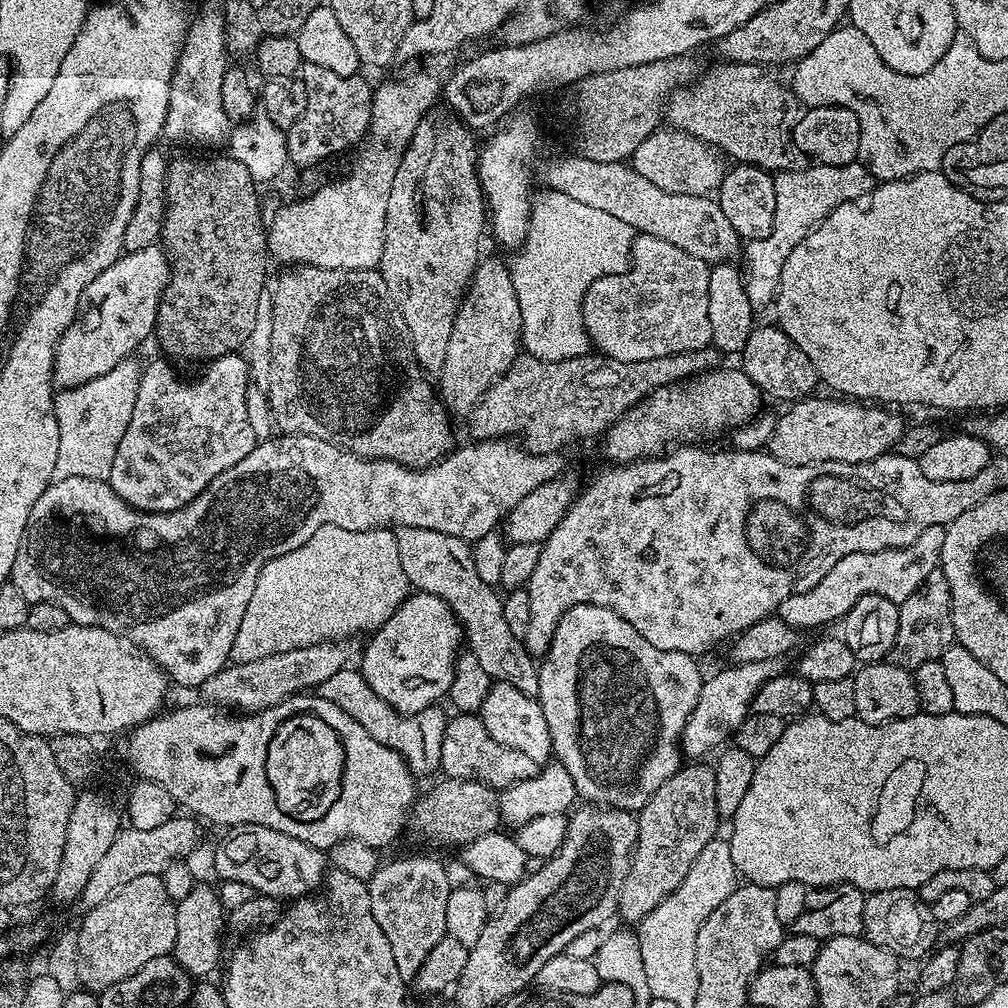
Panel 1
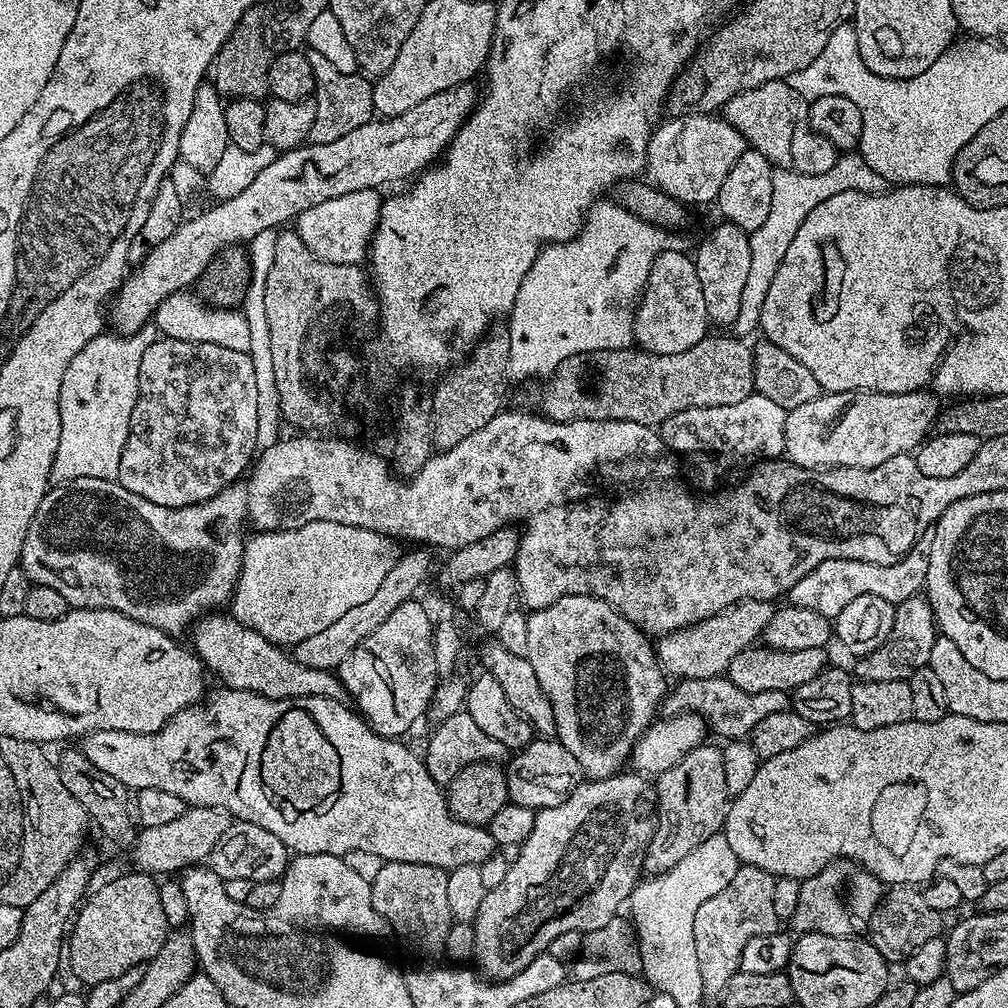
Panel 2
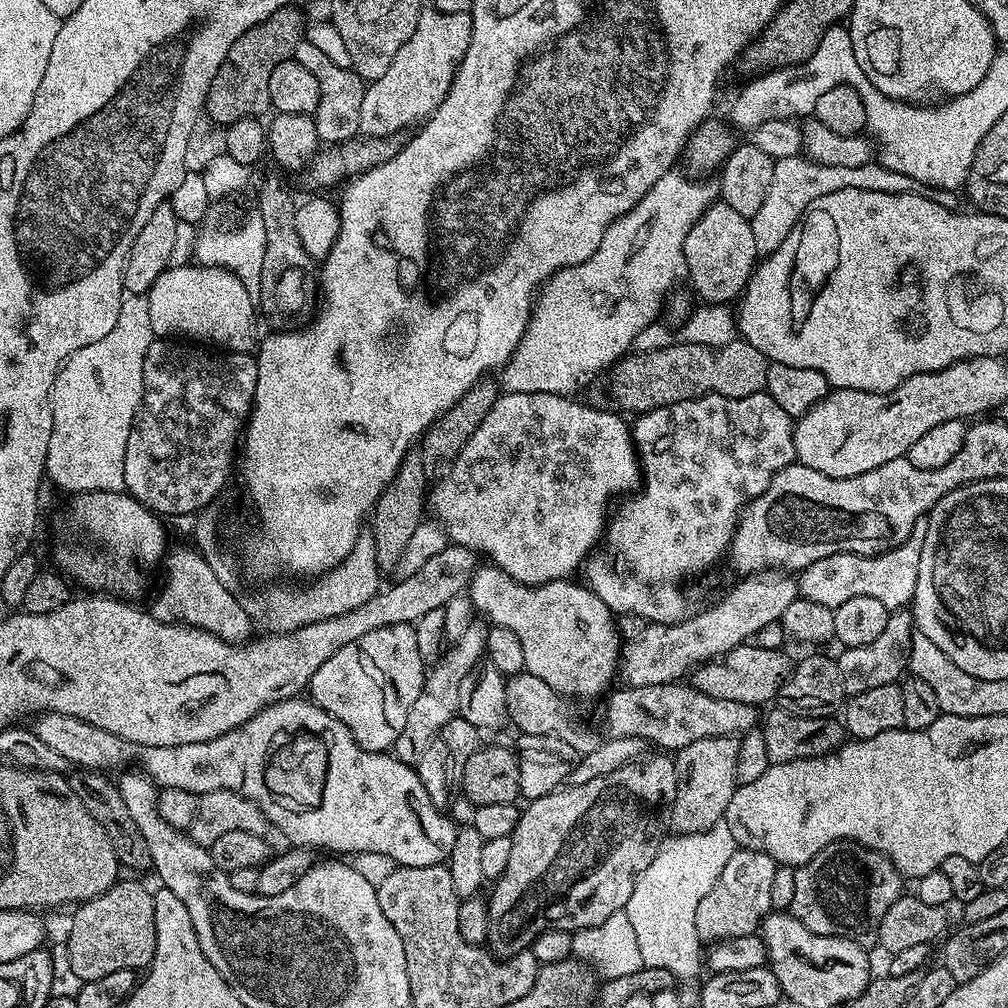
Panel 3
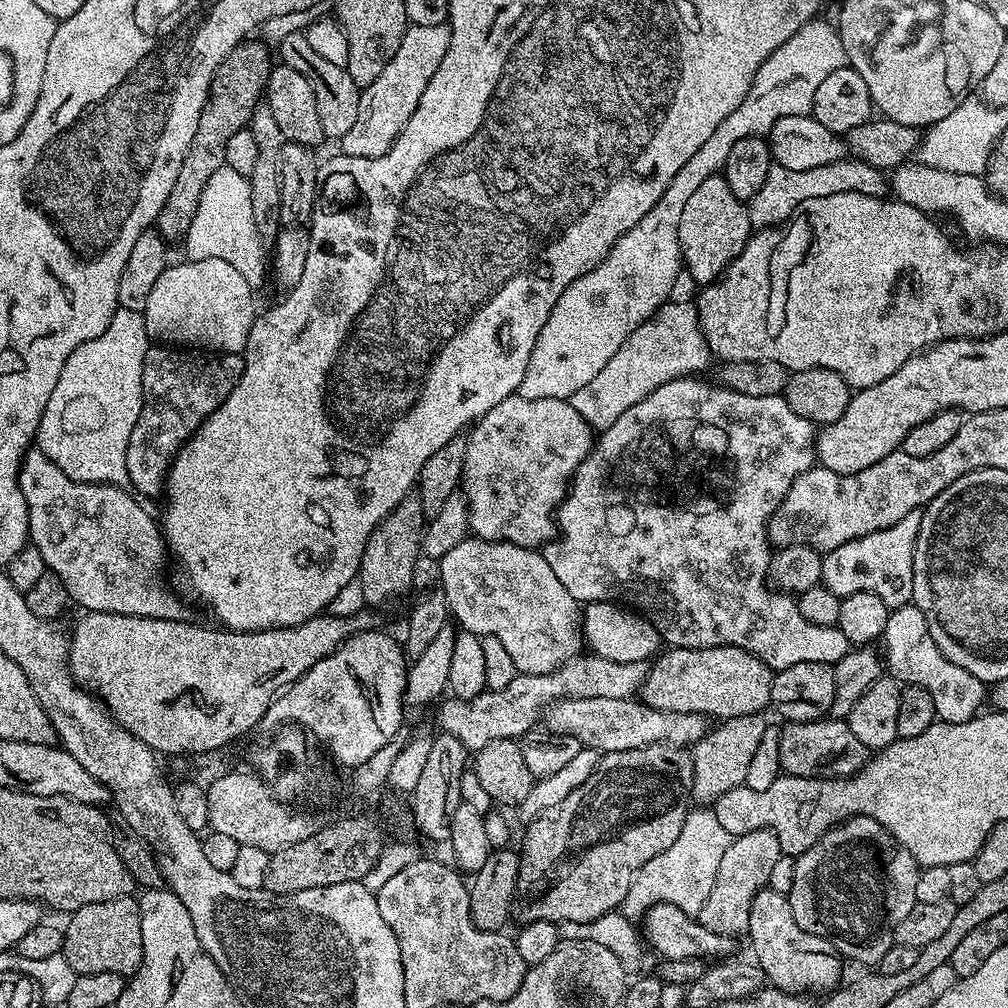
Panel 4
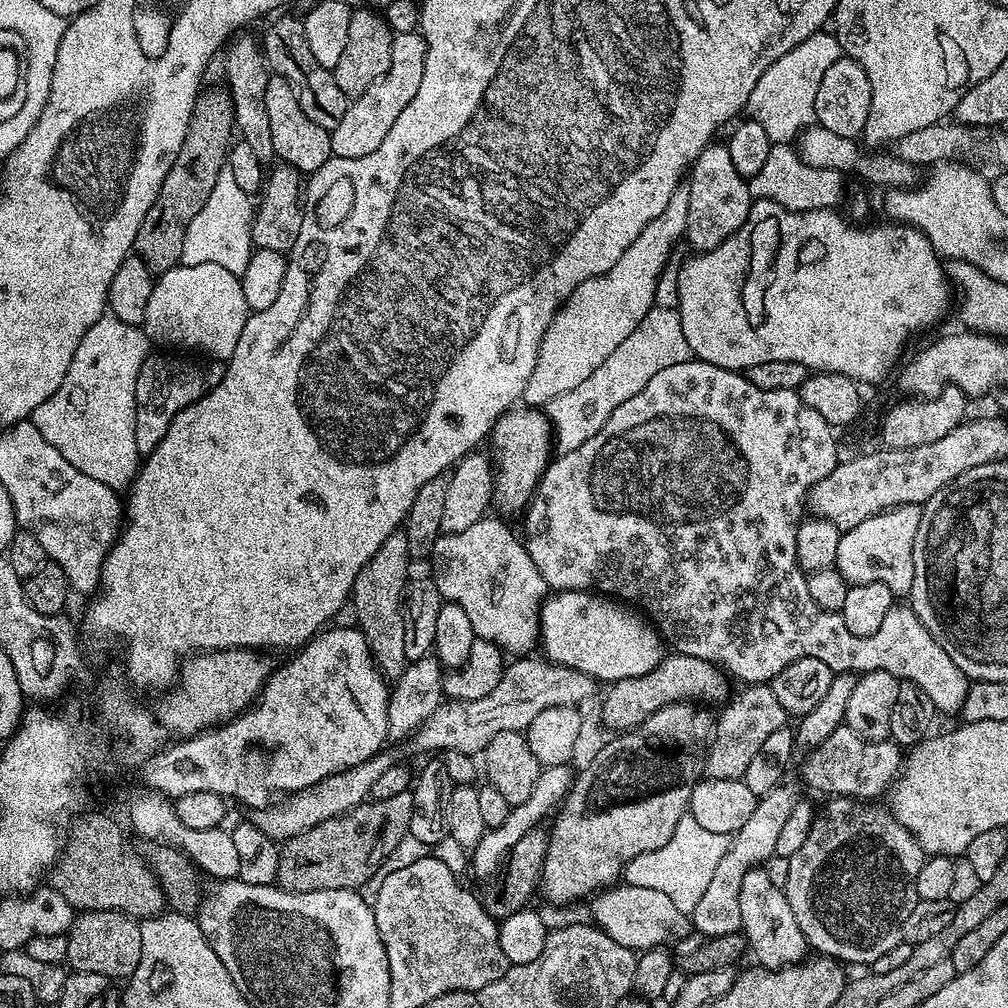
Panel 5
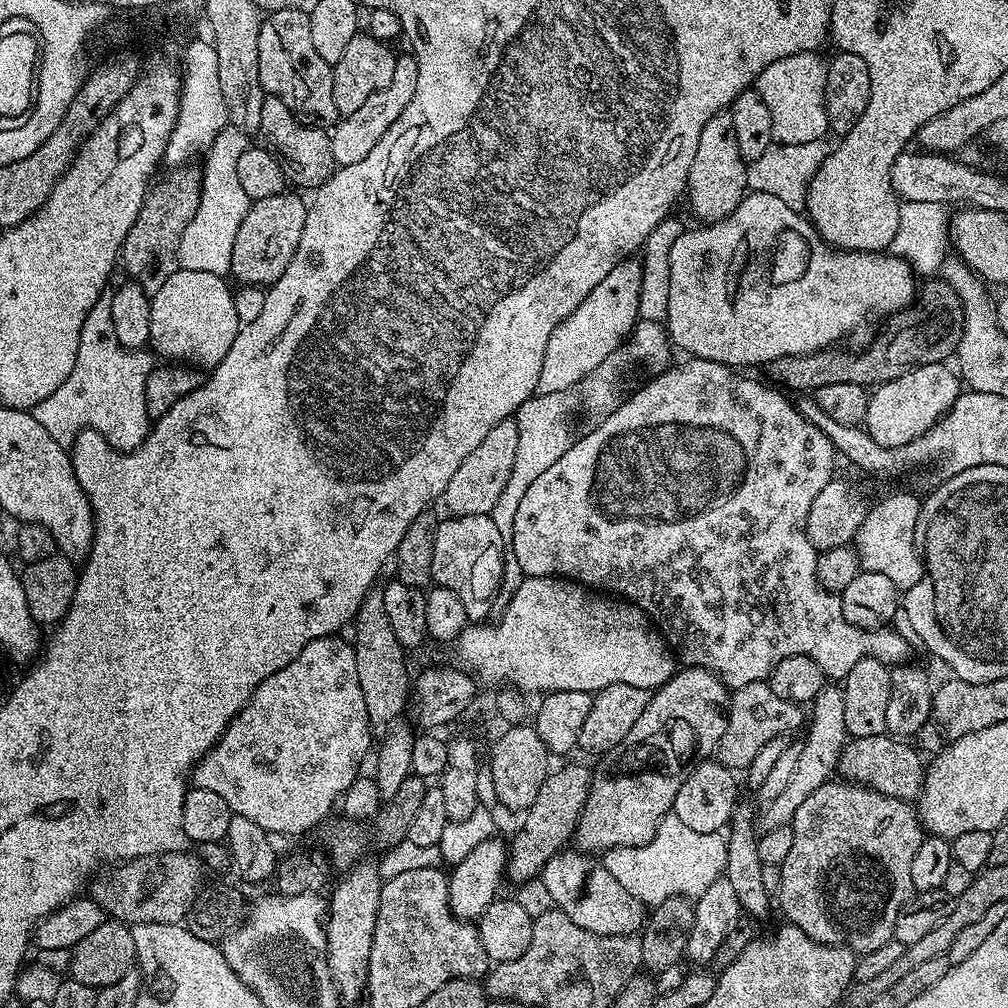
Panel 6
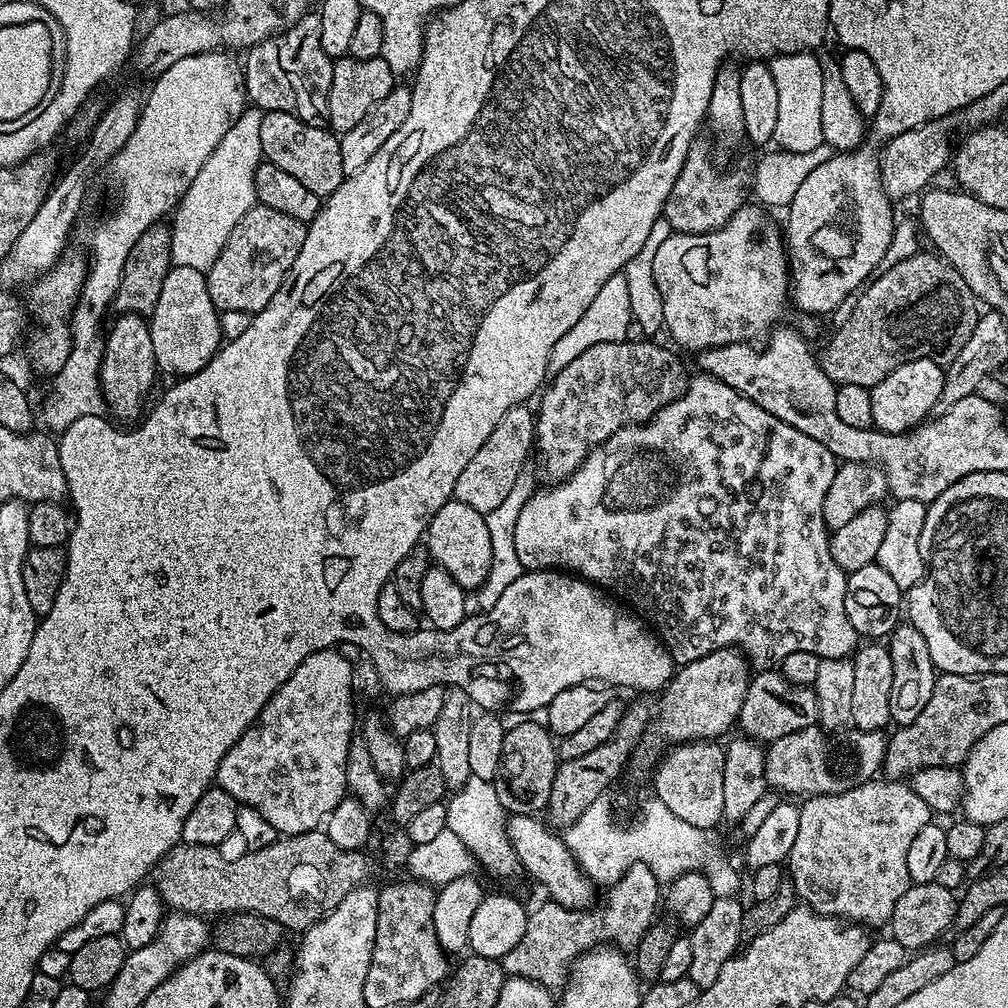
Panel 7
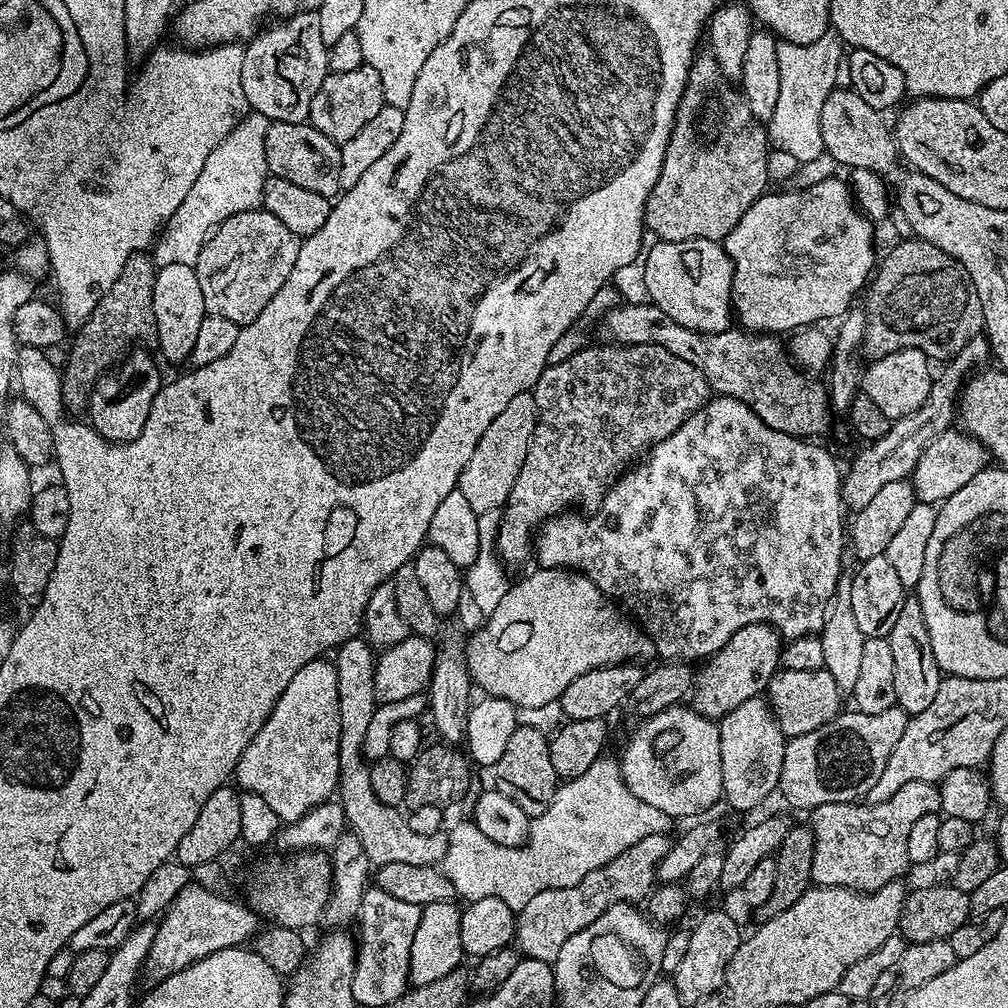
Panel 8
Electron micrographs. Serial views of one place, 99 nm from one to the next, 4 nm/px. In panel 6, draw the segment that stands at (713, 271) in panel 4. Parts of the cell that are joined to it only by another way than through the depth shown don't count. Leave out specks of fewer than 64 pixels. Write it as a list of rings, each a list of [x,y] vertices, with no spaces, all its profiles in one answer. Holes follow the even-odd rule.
[[[725,110],[714,114],[714,118],[702,126],[698,150],[694,153],[694,162],[690,162],[686,200],[692,203],[692,212],[700,219],[697,221],[701,225],[716,224],[725,220],[742,203],[748,191],[748,164],[742,154],[738,154],[732,113]]]

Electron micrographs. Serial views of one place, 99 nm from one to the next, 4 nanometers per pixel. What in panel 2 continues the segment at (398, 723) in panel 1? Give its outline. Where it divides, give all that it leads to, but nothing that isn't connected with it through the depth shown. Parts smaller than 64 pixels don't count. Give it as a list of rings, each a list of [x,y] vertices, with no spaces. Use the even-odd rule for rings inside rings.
[[[213,610],[200,617],[190,629],[192,641],[191,647],[197,656],[200,657],[205,669],[216,676],[220,676],[221,685],[237,688],[243,692],[253,692],[259,696],[265,696],[271,700],[285,700],[291,696],[325,696],[331,700],[343,701],[346,693],[344,683],[340,681],[335,671],[314,670],[307,668],[292,659],[291,655],[281,645],[272,644],[262,634],[258,634],[253,628],[245,626],[241,620],[231,614],[225,614],[220,610]]]

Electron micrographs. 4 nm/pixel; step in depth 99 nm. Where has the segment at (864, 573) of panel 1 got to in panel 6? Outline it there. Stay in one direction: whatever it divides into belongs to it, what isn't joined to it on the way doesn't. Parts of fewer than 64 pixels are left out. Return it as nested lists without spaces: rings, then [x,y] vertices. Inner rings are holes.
[[[896,492],[885,500],[873,503],[858,530],[854,547],[860,556],[863,571],[886,574],[897,590],[914,587],[924,575],[922,557],[916,542],[916,527],[920,513],[921,497],[912,492]]]

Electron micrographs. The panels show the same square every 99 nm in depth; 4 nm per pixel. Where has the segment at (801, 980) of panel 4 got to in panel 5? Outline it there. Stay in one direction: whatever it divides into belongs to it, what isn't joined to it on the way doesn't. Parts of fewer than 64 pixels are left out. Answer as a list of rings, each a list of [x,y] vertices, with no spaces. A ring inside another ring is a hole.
[[[764,866],[751,868],[746,878],[742,878],[742,890],[738,890],[738,907],[742,909],[740,932],[748,941],[751,955],[756,955],[755,963],[759,967],[783,968],[785,964],[798,964],[805,959],[809,946],[790,910],[790,902],[784,889],[770,882]]]

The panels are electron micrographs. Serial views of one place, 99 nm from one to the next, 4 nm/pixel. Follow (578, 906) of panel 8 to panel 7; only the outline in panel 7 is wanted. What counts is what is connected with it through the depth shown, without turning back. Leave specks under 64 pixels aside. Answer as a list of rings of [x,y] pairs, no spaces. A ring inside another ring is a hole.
[[[635,864],[607,892],[608,897],[601,908],[567,908],[555,902],[547,902],[541,908],[533,907],[528,913],[522,942],[503,958],[505,973],[533,980],[549,990],[560,990],[568,983],[568,970],[581,952],[611,944],[624,950],[635,949],[653,920],[657,919],[656,907],[659,909],[662,904],[661,885],[646,864]]]

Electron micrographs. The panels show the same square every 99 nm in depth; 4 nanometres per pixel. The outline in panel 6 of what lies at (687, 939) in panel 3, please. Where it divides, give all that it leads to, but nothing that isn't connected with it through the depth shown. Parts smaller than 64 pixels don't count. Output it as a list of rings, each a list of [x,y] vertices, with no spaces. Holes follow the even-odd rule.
[[[675,814],[665,816],[654,838],[633,848],[609,848],[602,862],[614,879],[645,906],[655,906],[675,896],[701,896],[710,882],[721,879],[728,866],[728,842],[720,832],[690,830]]]

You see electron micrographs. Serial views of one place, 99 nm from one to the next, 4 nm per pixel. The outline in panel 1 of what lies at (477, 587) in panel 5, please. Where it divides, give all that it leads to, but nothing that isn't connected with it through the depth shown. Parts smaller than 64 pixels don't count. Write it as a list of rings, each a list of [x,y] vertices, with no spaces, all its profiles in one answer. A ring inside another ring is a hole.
[[[579,604],[570,610],[566,610],[564,617],[558,622],[554,630],[552,644],[548,647],[548,653],[539,661],[540,669],[540,695],[538,697],[542,706],[542,714],[546,714],[546,726],[550,726],[550,738],[552,739],[552,751],[555,759],[562,766],[566,766],[566,772],[570,778],[574,778],[576,795],[581,801],[592,806],[603,806],[605,808],[620,808],[624,812],[639,813],[641,808],[650,802],[650,798],[672,777],[682,766],[682,744],[681,737],[684,735],[684,727],[692,711],[698,706],[700,691],[705,682],[705,677],[700,676],[700,668],[693,657],[681,652],[670,650],[658,650],[658,646],[650,646],[626,618],[619,616],[614,610],[594,606],[593,604]]]

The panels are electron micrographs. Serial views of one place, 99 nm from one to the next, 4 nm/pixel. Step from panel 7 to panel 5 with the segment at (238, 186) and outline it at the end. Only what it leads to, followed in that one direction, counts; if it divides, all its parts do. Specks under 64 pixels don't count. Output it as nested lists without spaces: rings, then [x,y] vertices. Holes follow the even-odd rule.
[[[225,166],[218,174],[218,182],[214,182],[214,190],[210,190],[210,198],[206,198],[206,206],[202,206],[202,210],[194,214],[194,222],[186,226],[180,263],[186,266],[202,266],[202,262],[214,262],[230,270],[230,274],[243,276],[254,251],[253,219],[253,197],[238,187],[238,182],[234,182],[234,174],[230,174]]]

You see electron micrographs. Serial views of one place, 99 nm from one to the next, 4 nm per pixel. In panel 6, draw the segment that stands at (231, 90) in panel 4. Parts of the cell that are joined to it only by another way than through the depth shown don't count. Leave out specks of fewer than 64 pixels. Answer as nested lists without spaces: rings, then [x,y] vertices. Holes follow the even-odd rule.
[[[196,166],[177,167],[169,171],[172,173],[165,180],[157,179],[149,187],[142,210],[138,218],[134,218],[134,226],[130,226],[130,234],[126,234],[120,248],[122,268],[124,264],[128,271],[127,279],[140,284],[149,294],[162,290],[166,278],[170,278],[170,274],[174,274],[180,267],[178,242],[182,242],[182,234],[190,218],[194,218],[194,213],[198,211],[200,201],[202,172],[199,167],[192,167]]]

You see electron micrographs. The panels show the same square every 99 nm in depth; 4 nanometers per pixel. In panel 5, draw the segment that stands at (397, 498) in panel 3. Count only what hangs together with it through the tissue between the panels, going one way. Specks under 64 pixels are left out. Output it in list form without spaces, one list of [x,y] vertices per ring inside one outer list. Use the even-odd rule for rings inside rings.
[[[397,530],[378,546],[378,554],[362,566],[358,578],[354,578],[354,586],[350,602],[356,611],[355,627],[366,638],[370,646],[370,654],[376,662],[380,673],[389,681],[395,682],[403,674],[409,663],[406,658],[406,630],[404,629],[404,594],[410,583],[408,576],[408,543],[403,531]]]

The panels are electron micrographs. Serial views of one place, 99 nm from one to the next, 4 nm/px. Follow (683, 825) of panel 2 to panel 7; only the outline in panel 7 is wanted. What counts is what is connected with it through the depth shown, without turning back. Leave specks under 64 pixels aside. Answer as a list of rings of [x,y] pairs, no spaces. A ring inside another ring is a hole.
[[[760,670],[749,679],[746,698],[742,698],[742,710],[738,728],[747,739],[771,742],[782,738],[782,734],[794,734],[806,726],[816,724],[818,702],[815,691],[803,684],[791,684],[776,670]]]

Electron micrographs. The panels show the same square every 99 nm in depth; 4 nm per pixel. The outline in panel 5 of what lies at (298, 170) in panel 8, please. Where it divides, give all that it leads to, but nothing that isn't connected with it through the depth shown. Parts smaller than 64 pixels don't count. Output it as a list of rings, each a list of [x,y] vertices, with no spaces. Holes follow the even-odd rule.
[[[272,74],[266,86],[266,114],[270,117],[270,134],[274,138],[276,156],[302,174],[311,174],[332,157],[332,133],[315,124],[304,113],[300,98],[290,81]]]

